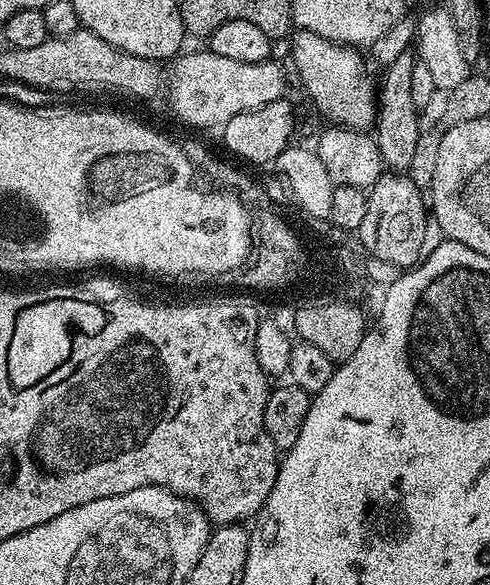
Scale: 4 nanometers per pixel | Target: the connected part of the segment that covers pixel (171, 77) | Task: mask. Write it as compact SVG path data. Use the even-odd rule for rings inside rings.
M208 51L182 52L172 58L167 69L167 93L173 113L197 129L224 127L235 115L255 111L272 101L282 100L285 73L270 59L259 63L239 63ZM173 65L173 66L172 66Z

